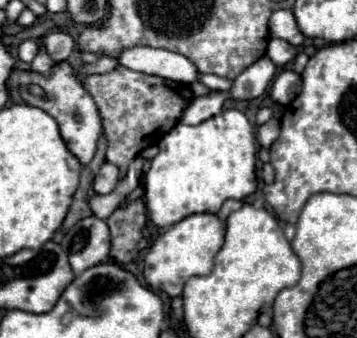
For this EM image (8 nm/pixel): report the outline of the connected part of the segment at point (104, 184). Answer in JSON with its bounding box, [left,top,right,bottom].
[92,162,120,194]

